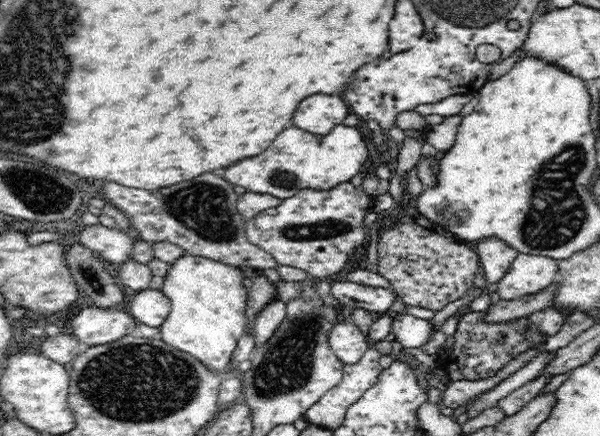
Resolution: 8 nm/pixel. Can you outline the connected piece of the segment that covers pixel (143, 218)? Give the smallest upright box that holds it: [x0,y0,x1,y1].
[104,174,279,271]

